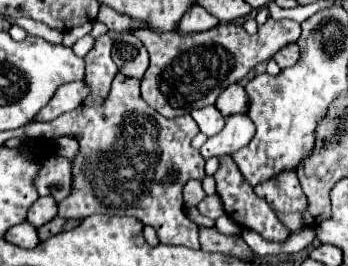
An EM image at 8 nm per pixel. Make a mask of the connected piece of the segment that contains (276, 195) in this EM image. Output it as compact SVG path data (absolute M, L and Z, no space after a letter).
M284 171L280 179L272 179L272 183L260 183L260 187L254 187L254 191L270 203L280 223L288 227L290 233L298 233L306 227L302 213L306 211L304 207L308 207L308 199L294 171Z

